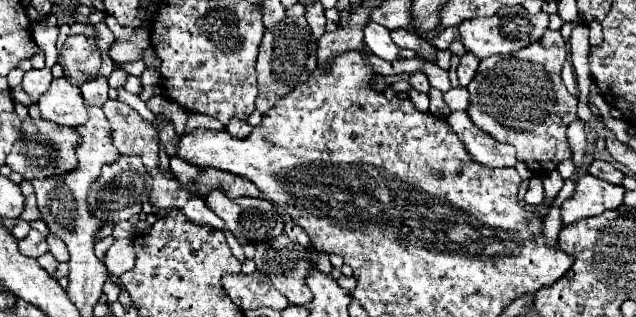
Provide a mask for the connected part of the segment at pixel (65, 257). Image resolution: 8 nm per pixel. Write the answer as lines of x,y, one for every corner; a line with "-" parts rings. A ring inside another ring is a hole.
49,234
47,242
49,242
49,252
55,256
57,262
69,262
69,250
67,250
65,242
59,236

